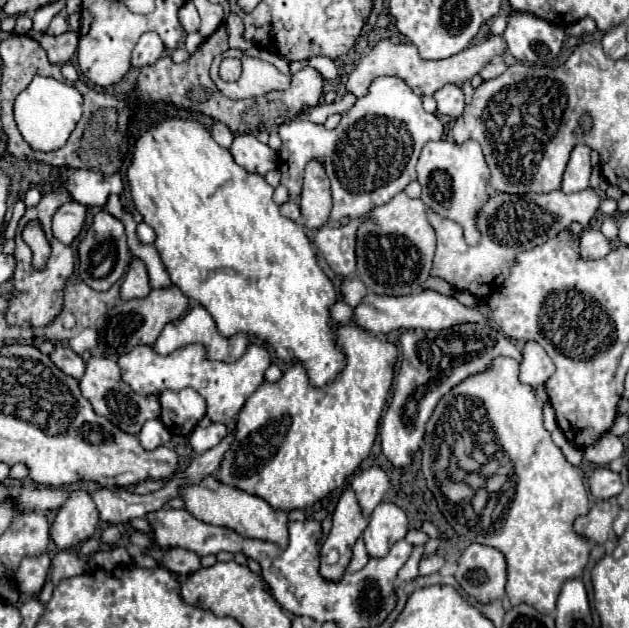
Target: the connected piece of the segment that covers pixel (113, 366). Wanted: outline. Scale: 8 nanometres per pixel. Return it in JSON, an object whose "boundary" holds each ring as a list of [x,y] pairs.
{"boundary":[[[93,355],[87,361],[87,369],[85,369],[85,375],[81,379],[81,393],[89,399],[95,413],[107,417],[113,425],[117,425],[119,429],[123,429],[127,433],[133,433],[133,435],[139,433],[141,425],[147,419],[157,419],[159,413],[161,413],[159,399],[155,395],[139,397],[137,393],[133,393],[131,387],[127,383],[123,383],[119,365],[115,361],[111,361],[111,359],[107,359],[107,357],[95,357]]]}

